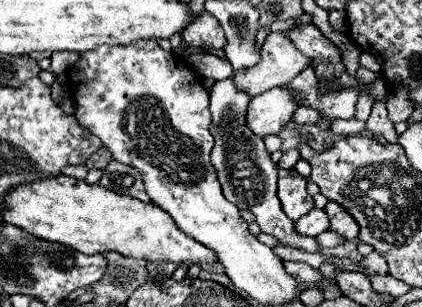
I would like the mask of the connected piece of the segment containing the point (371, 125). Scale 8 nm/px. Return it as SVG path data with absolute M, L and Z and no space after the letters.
M376 101L374 103L372 113L370 113L368 121L366 121L366 129L372 135L382 135L388 143L396 143L396 139L398 139L392 121L386 115L386 103L384 101Z

